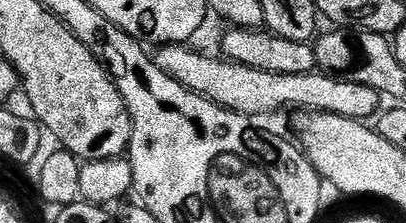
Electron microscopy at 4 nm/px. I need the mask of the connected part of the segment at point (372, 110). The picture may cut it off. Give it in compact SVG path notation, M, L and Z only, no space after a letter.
M187 44L160 46L154 55L155 63L173 80L177 80L177 84L189 88L193 93L211 102L216 102L218 106L224 106L226 110L232 110L234 114L271 114L274 110L292 106L292 111L295 112L316 110L363 122L374 119L380 113L380 94L365 84L348 82L346 78L333 78L330 74L322 72L301 76L270 74L257 68L226 61L219 56L210 58L207 54L198 54L197 51L190 50L191 48Z

